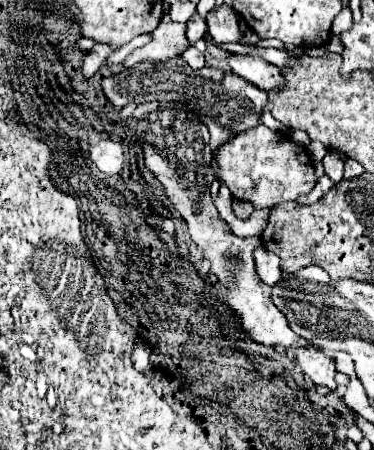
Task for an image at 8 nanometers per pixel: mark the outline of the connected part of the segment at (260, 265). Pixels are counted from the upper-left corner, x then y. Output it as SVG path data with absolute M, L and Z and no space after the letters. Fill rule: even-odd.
M256 247L254 249L254 259L256 259L256 269L258 269L258 275L264 283L268 283L270 287L274 287L282 273L280 273L280 261L276 255L272 255L268 249L264 247Z

